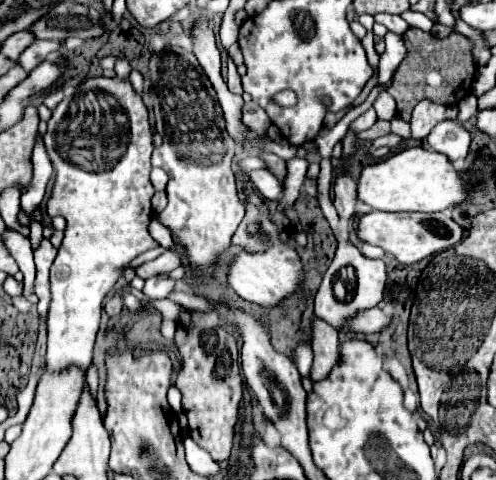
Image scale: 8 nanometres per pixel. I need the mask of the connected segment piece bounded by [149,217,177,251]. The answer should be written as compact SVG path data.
M157 217L151 219L149 233L151 233L151 237L153 237L161 247L165 247L165 249L169 249L169 251L177 251L177 247L173 245L173 239L171 239L171 235L169 235L169 229L167 229L167 227L161 227L161 223L157 221Z

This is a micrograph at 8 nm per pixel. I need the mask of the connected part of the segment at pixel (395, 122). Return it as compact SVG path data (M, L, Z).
M394 117L391 121L391 132L403 137L406 140L412 139L412 134L410 130L409 123L399 119L399 117Z

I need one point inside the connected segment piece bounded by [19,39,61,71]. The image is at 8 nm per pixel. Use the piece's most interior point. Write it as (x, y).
(38, 51)

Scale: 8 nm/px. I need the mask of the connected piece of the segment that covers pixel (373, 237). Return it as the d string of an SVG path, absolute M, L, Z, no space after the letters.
M373 211L359 219L359 237L371 245L383 247L403 265L417 263L425 257L455 247L463 237L463 227L445 213L383 213Z

